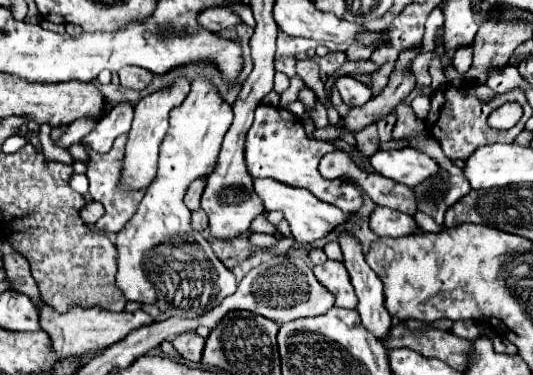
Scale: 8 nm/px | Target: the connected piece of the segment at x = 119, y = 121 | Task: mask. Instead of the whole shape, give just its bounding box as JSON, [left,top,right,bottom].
[80,103,134,153]

